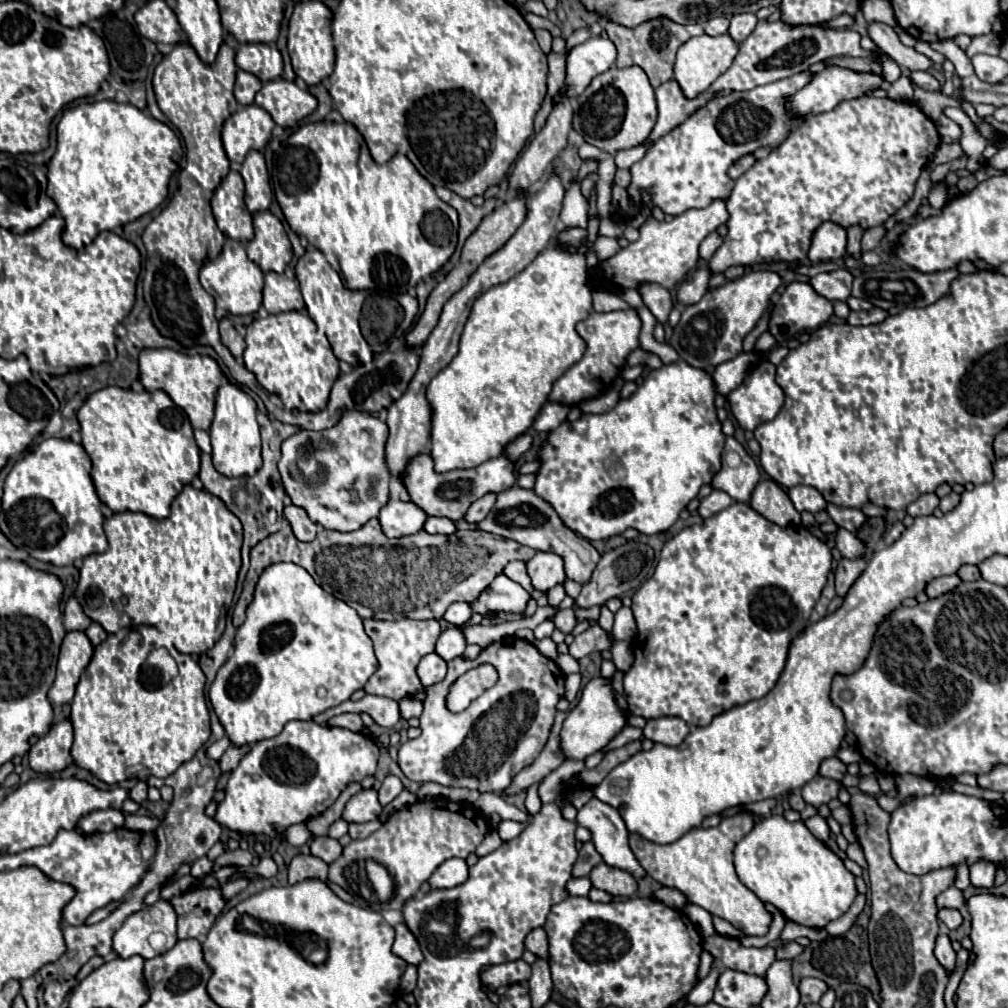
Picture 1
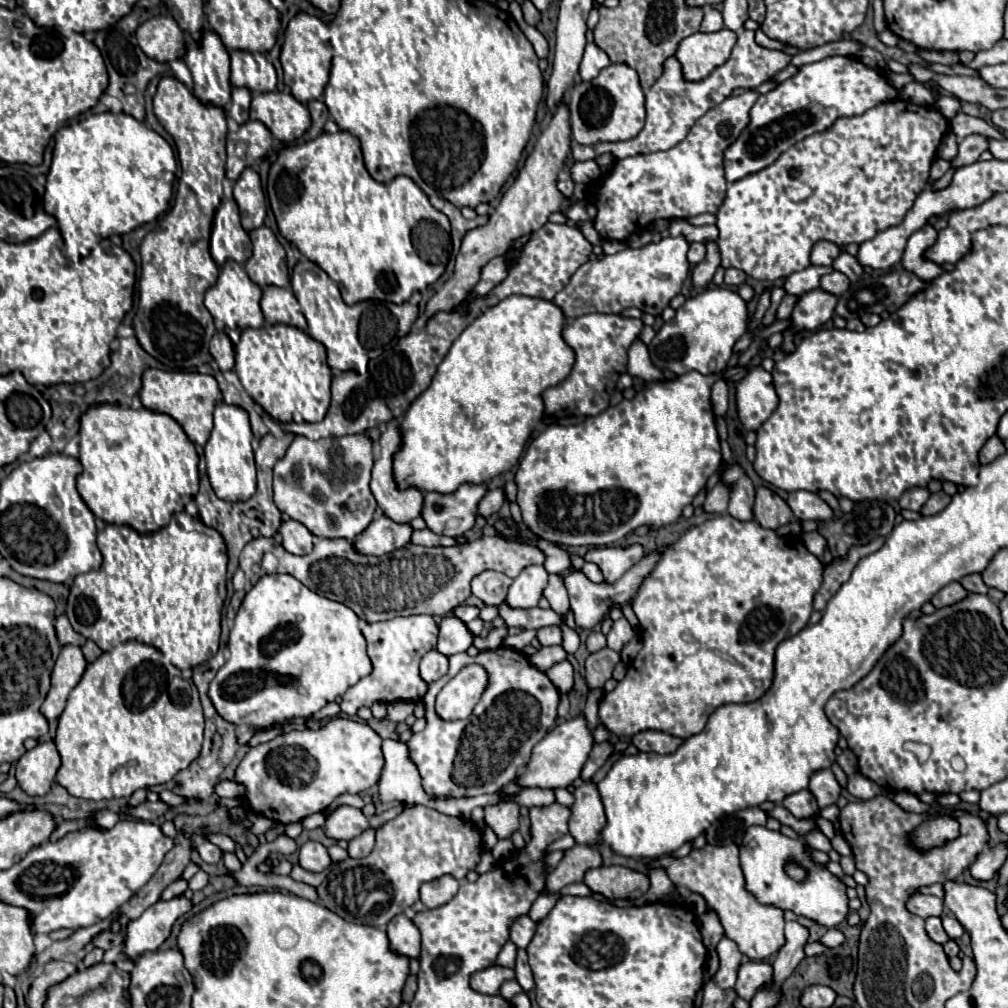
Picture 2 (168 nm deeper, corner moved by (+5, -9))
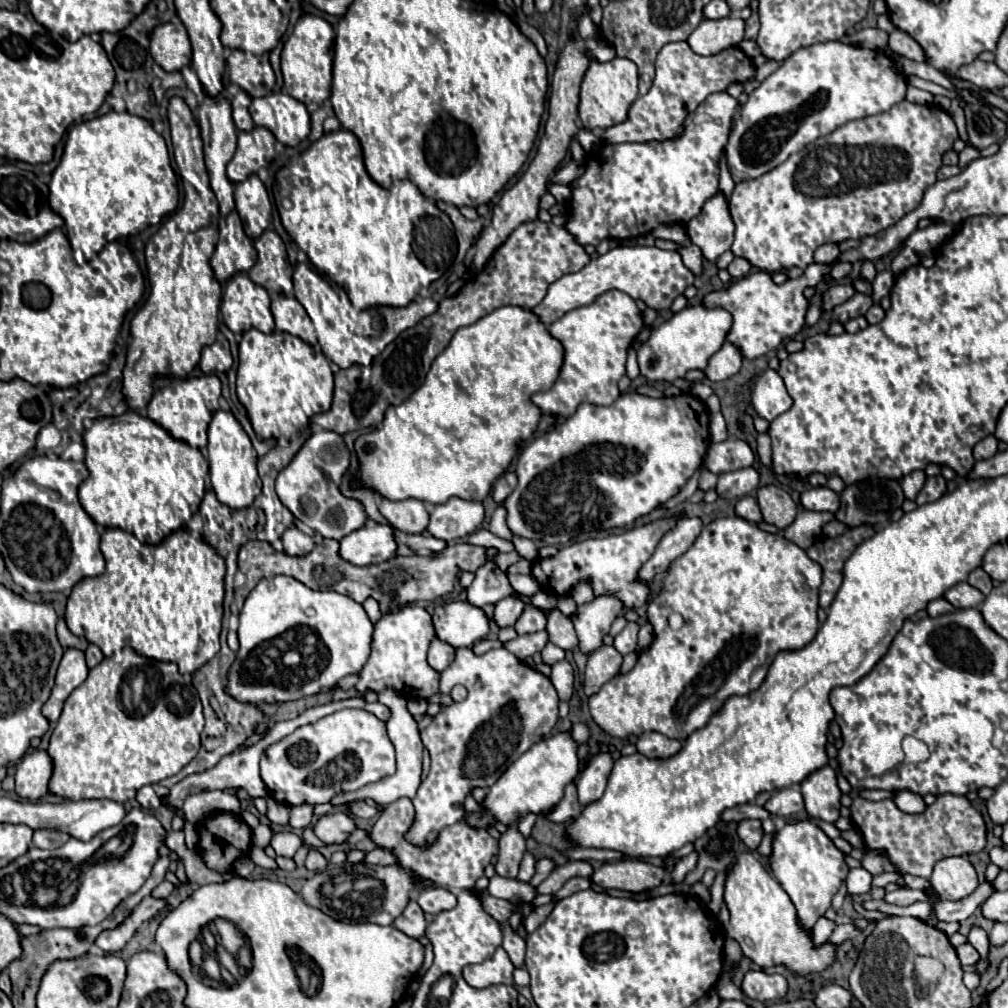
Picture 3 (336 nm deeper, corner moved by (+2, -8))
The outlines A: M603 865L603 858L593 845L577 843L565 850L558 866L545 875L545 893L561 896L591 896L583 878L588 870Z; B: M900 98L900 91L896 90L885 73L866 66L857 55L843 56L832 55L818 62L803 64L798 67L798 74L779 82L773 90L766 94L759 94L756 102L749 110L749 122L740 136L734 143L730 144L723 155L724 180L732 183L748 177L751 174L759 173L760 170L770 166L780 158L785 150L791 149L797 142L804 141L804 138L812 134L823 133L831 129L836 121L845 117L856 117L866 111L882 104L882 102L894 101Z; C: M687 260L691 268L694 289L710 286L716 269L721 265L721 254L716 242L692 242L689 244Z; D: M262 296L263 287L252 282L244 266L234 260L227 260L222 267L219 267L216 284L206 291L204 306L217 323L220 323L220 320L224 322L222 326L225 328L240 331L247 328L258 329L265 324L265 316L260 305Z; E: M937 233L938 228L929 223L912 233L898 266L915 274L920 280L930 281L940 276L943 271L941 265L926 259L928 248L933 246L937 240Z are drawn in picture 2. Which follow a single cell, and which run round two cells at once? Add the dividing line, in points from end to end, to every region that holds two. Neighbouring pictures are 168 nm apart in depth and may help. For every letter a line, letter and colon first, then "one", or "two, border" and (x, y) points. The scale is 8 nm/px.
A: two, border (583, 881), (568, 883), (556, 892)
B: one
C: two, border (705, 244), (703, 258), (692, 268)
D: one
E: one

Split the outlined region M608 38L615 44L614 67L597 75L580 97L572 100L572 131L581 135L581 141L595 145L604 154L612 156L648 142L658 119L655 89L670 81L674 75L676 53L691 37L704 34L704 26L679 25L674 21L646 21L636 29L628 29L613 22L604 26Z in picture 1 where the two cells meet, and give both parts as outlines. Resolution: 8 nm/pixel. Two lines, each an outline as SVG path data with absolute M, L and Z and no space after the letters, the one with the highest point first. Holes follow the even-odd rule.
M660 18L660 20L646 21L636 29L628 29L613 22L606 22L604 26L608 38L615 44L617 68L641 67L653 90L670 81L674 75L676 53L681 45L684 45L691 37L704 34L704 26L698 24L679 25L674 21Z
M637 65L632 67L611 67L597 75L580 97L572 102L572 131L581 135L581 141L595 145L604 154L612 156L648 142L658 119L655 91L649 78Z

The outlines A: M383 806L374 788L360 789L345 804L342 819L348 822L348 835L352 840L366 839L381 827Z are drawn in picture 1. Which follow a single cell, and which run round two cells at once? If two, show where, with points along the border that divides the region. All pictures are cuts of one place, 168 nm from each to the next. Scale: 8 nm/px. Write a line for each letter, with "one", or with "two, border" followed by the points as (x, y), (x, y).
A: two, border (380, 819), (364, 822), (348, 823)

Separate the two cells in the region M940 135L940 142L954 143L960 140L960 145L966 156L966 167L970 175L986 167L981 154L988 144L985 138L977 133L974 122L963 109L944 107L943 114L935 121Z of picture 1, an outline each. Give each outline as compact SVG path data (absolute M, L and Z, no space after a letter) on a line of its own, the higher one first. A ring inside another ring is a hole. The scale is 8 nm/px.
M944 107L943 114L950 119L953 119L957 125L960 125L962 129L962 137L960 137L960 145L966 156L966 167L970 175L981 171L983 167L986 167L986 163L982 161L981 154L983 149L988 144L985 138L977 133L974 122L968 117L963 109L956 107Z
M945 114L939 116L939 119L935 121L935 126L940 135L940 142L954 143L962 137L960 125L957 125L953 119L950 119Z

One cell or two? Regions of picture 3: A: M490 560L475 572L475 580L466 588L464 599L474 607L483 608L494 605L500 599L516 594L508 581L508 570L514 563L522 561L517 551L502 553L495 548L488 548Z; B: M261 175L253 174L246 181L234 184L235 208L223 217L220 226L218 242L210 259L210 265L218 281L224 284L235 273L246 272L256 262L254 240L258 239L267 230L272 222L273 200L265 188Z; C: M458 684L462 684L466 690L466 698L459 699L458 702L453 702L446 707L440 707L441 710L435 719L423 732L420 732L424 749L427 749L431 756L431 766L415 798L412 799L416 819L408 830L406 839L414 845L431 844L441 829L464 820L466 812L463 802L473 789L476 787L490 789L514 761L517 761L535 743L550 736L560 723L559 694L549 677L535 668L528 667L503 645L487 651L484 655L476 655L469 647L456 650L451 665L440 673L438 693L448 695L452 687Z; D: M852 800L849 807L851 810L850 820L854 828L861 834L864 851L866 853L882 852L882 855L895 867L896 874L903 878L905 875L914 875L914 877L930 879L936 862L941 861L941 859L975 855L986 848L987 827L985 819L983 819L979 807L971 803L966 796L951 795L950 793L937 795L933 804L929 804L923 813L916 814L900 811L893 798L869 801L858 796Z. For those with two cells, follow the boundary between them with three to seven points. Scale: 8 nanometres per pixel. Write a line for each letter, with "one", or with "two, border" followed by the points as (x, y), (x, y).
A: two, border (497, 552), (491, 559), (506, 573)
B: two, border (234, 210), (240, 216), (244, 232), (253, 240)
C: one
D: one

